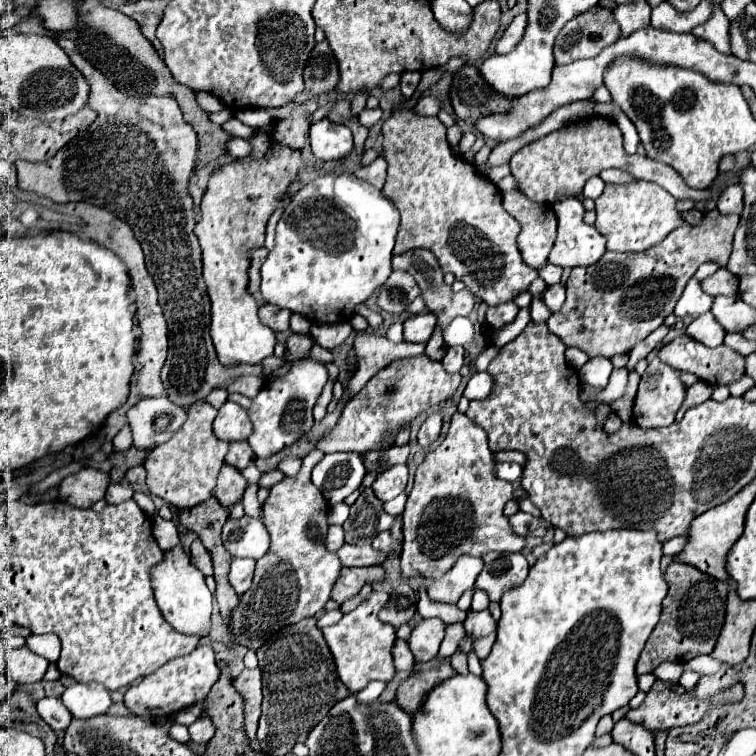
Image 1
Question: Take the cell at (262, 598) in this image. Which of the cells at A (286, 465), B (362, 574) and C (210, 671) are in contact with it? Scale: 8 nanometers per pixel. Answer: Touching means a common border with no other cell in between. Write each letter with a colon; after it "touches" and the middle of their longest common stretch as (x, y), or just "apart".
A: touches (298, 471)
B: touches (334, 583)
C: apart

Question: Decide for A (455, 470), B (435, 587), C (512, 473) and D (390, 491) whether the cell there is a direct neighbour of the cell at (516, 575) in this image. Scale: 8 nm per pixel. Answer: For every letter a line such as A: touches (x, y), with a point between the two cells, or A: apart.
A: touches (501, 552)
B: touches (480, 572)
C: apart
D: apart

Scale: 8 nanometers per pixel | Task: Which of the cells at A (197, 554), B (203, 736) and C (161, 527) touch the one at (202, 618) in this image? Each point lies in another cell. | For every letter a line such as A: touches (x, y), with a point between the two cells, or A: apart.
A: touches (196, 567)
B: apart
C: touches (172, 549)

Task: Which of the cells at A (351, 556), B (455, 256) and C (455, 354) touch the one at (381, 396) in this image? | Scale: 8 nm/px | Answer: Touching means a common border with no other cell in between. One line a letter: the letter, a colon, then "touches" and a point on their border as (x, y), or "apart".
A: apart
B: apart
C: touches (446, 370)

